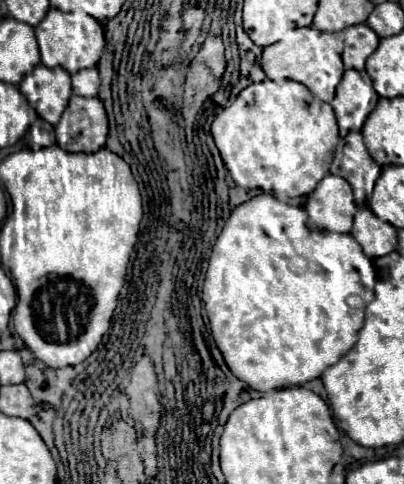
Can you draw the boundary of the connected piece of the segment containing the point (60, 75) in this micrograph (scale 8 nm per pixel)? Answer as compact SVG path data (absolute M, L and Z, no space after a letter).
M39 65L18 87L32 106L29 127L38 118L55 125L71 97L71 75L61 67L49 69Z

